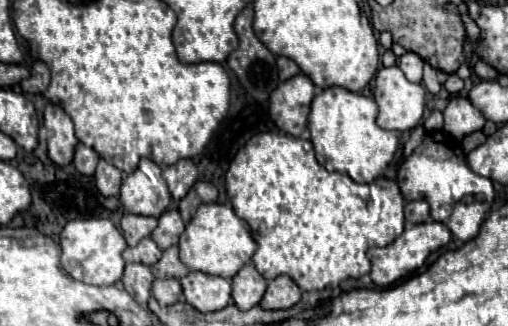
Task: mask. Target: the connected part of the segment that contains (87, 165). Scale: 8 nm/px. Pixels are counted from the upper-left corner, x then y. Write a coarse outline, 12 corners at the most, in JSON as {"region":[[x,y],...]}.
{"region":[[81,142],[75,146],[73,164],[83,176],[93,176],[99,156]]}

